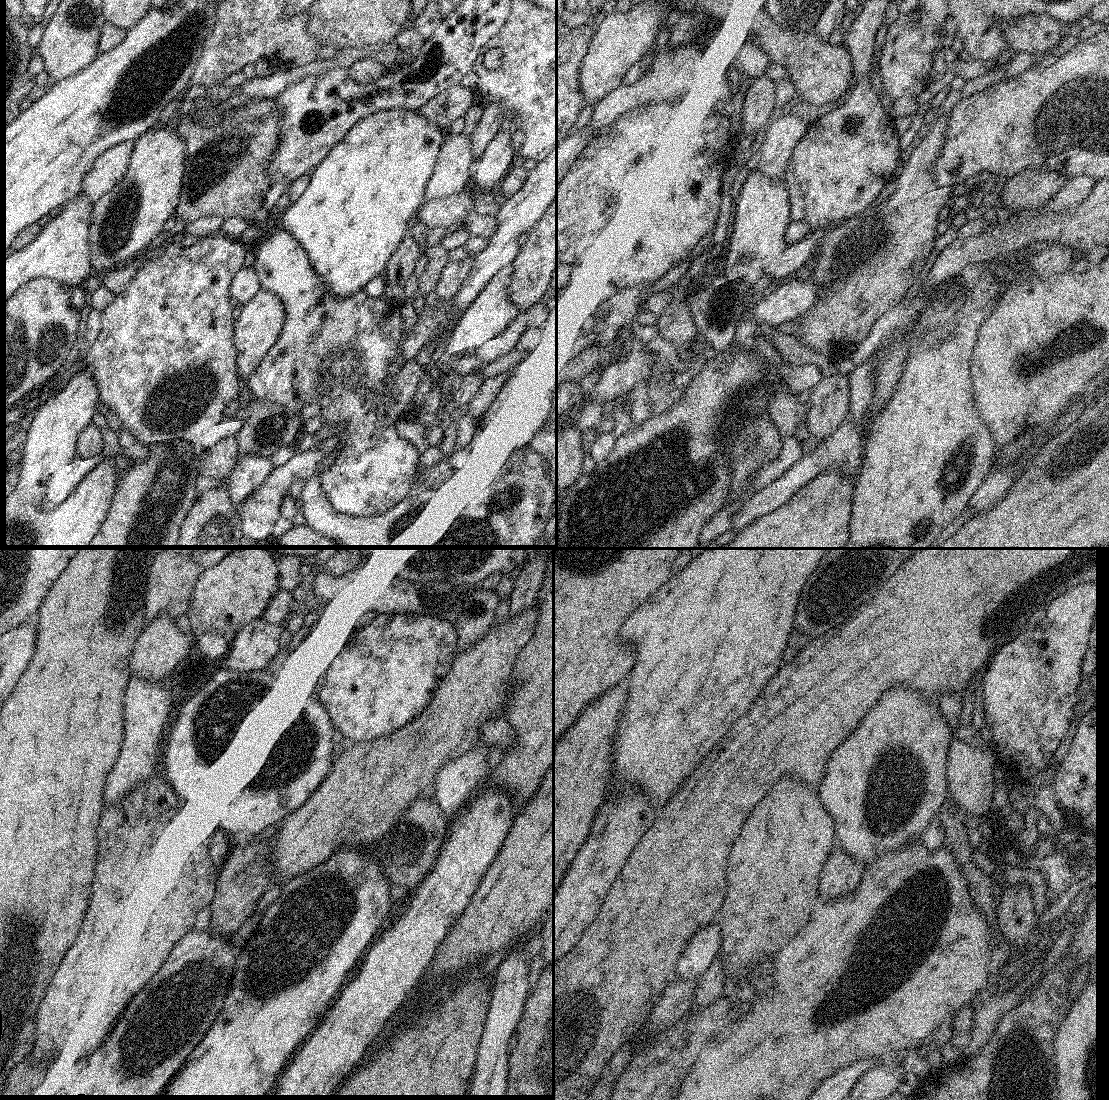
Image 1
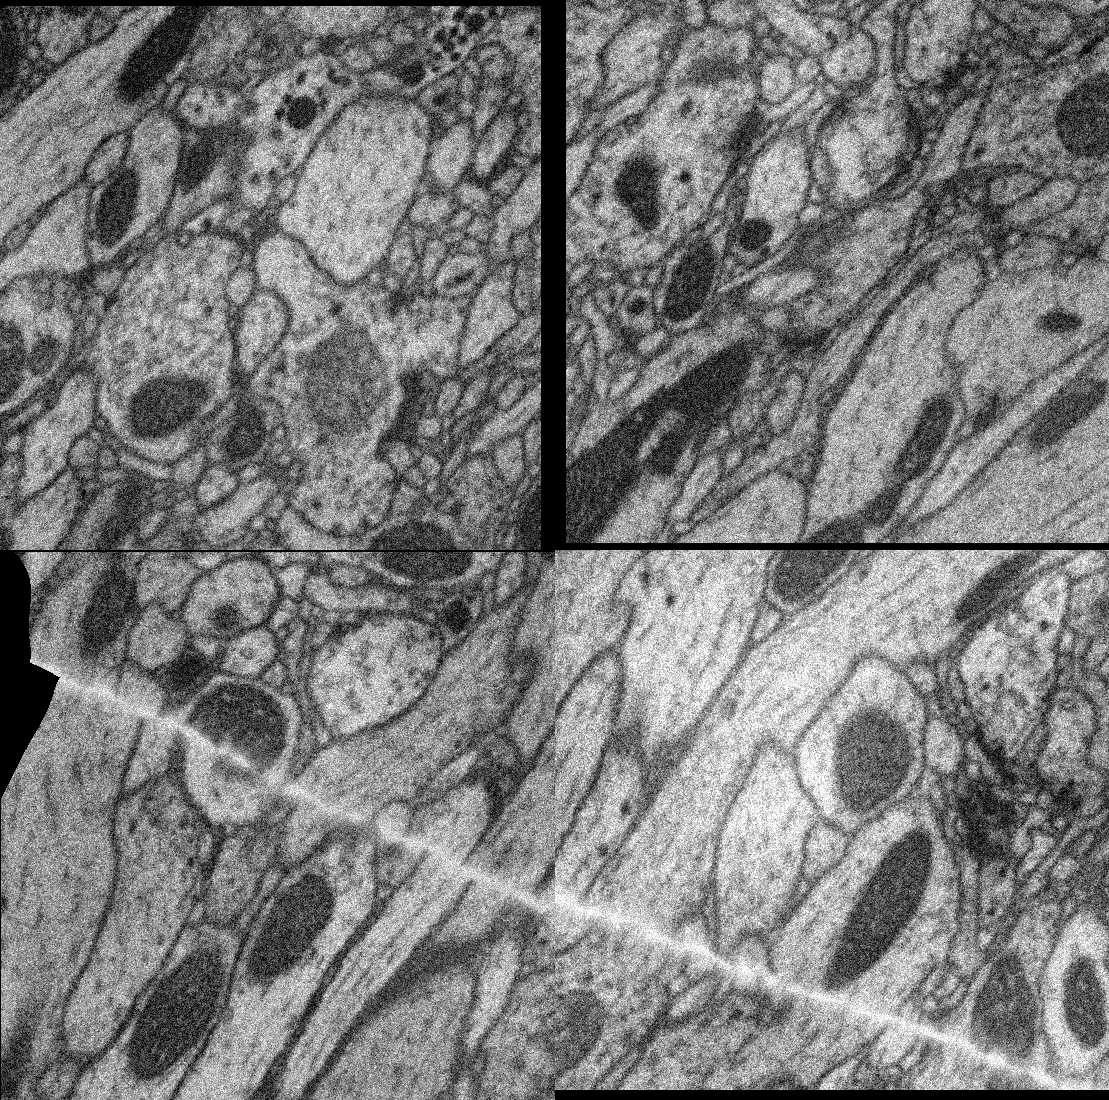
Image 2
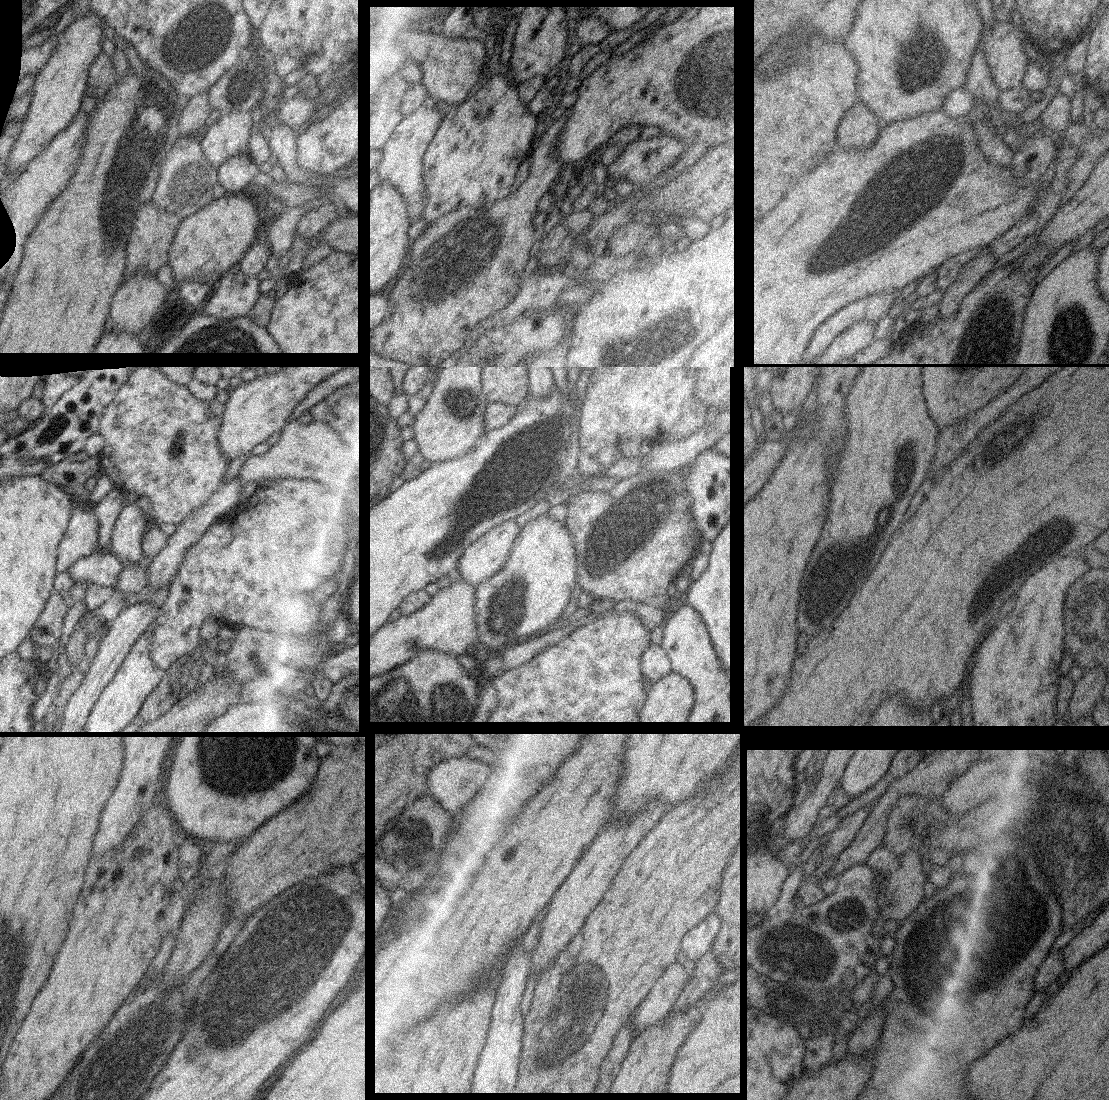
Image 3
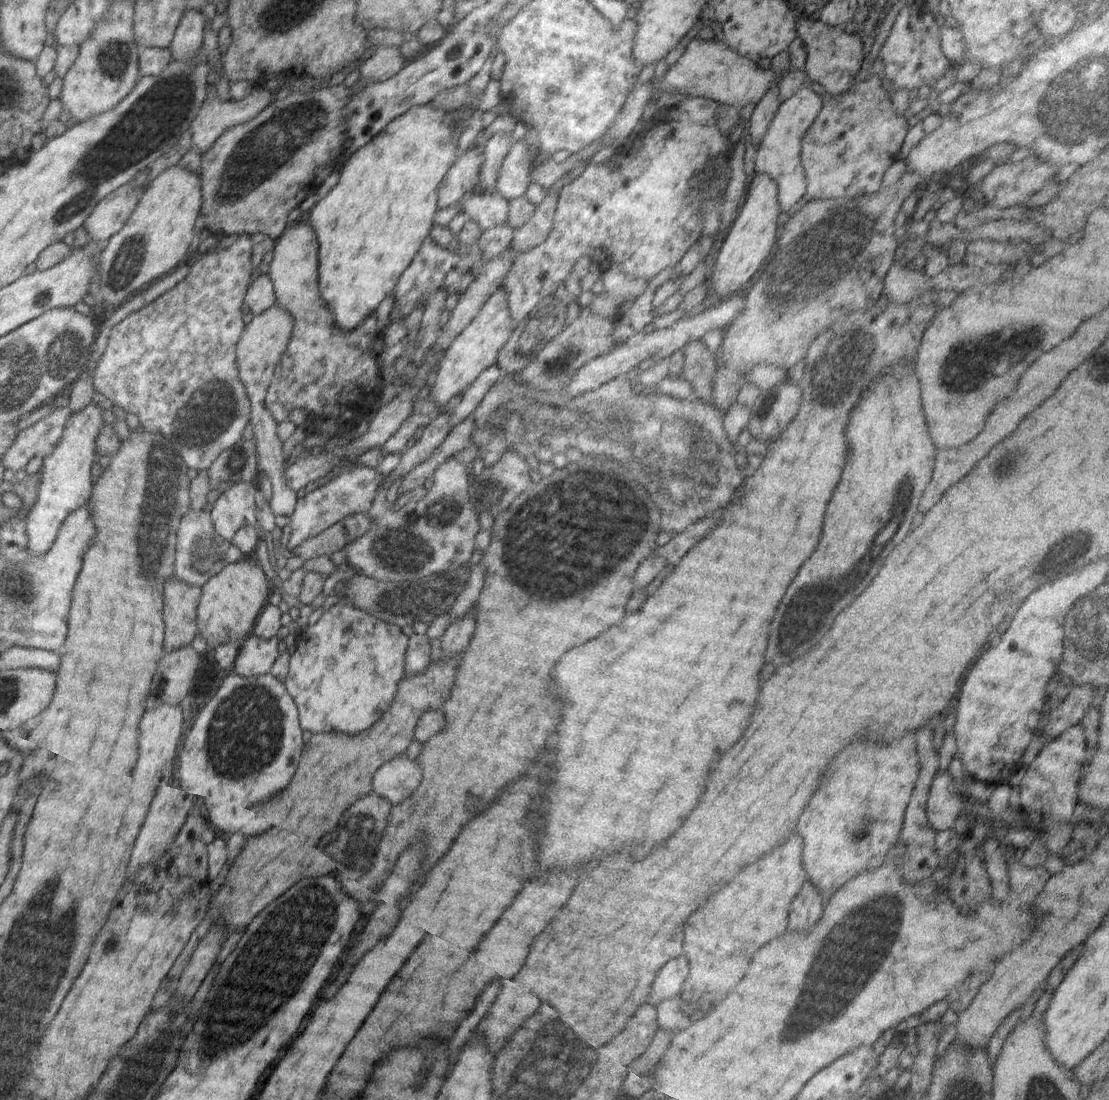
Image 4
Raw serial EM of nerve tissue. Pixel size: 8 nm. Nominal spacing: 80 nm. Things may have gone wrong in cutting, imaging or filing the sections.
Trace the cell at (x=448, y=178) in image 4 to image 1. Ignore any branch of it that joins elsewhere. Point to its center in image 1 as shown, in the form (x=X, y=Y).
(x=454, y=167)

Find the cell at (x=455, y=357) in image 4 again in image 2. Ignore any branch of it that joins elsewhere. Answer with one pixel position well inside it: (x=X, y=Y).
(x=492, y=313)

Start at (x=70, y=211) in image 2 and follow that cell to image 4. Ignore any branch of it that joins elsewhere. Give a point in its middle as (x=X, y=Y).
(x=64, y=286)

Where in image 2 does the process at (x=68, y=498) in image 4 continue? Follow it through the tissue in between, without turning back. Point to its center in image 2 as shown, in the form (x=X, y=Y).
(x=45, y=448)

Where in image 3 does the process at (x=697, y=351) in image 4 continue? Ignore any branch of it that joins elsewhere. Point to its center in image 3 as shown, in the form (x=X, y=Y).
(x=1096, y=764)

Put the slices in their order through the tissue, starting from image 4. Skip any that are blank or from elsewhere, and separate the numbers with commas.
4, 3, 1, 2

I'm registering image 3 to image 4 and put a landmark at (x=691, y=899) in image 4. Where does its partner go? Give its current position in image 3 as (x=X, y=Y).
(x=723, y=868)

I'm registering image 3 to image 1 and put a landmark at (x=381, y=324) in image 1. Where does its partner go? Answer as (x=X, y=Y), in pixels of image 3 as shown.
(x=32, y=681)

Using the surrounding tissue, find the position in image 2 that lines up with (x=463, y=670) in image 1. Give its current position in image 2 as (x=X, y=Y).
(x=452, y=677)

